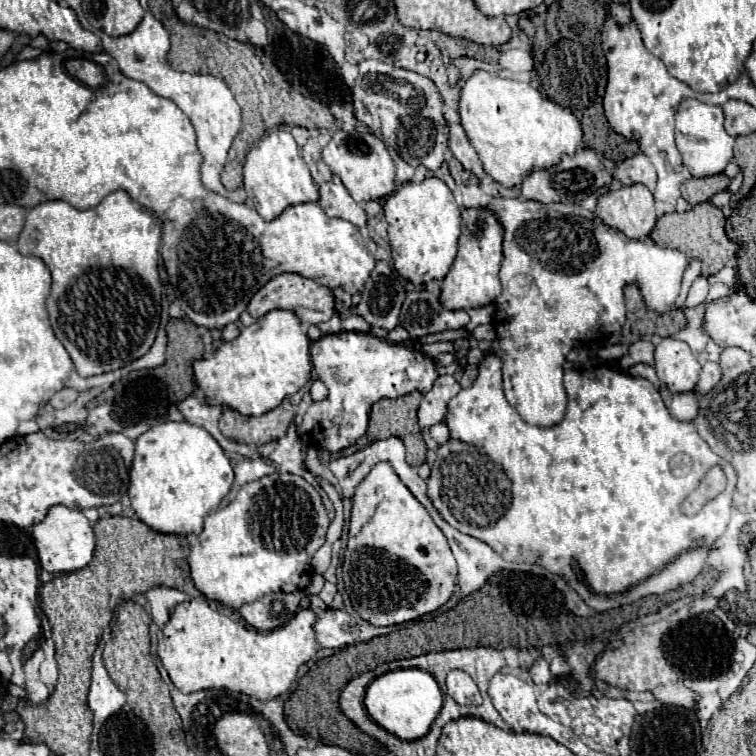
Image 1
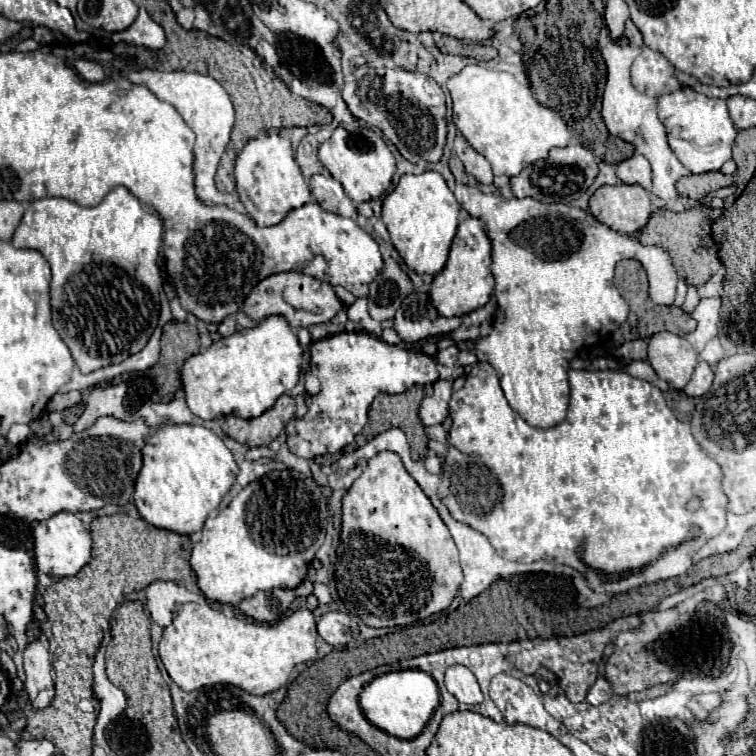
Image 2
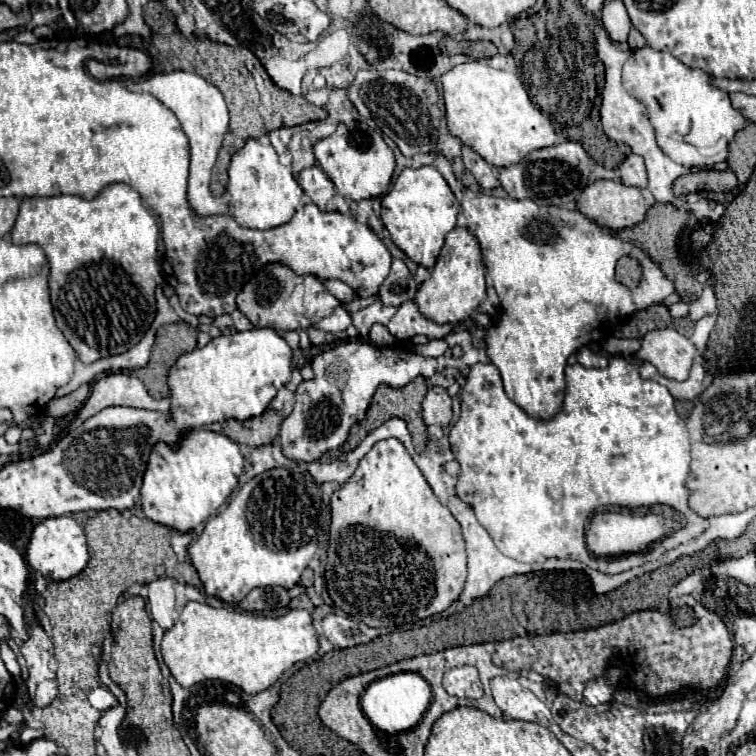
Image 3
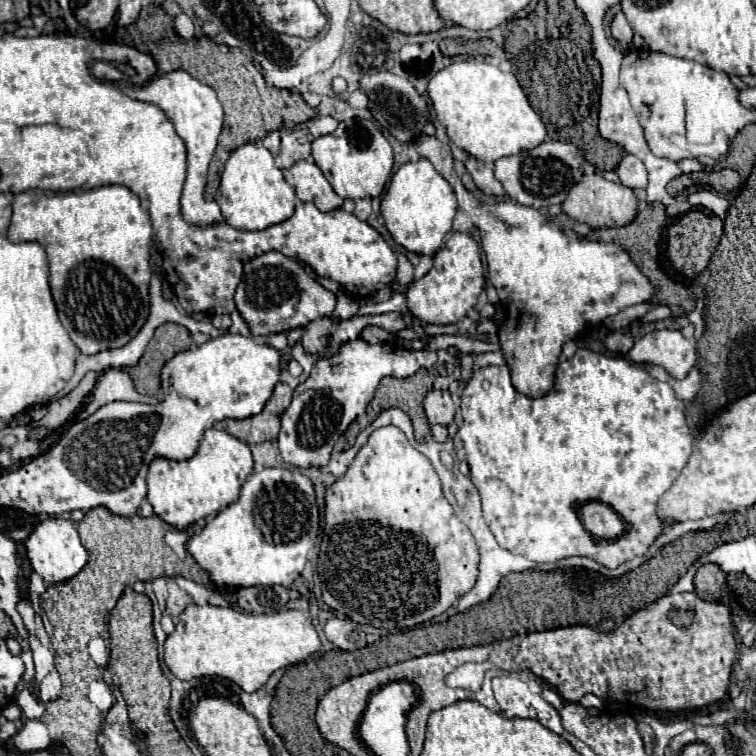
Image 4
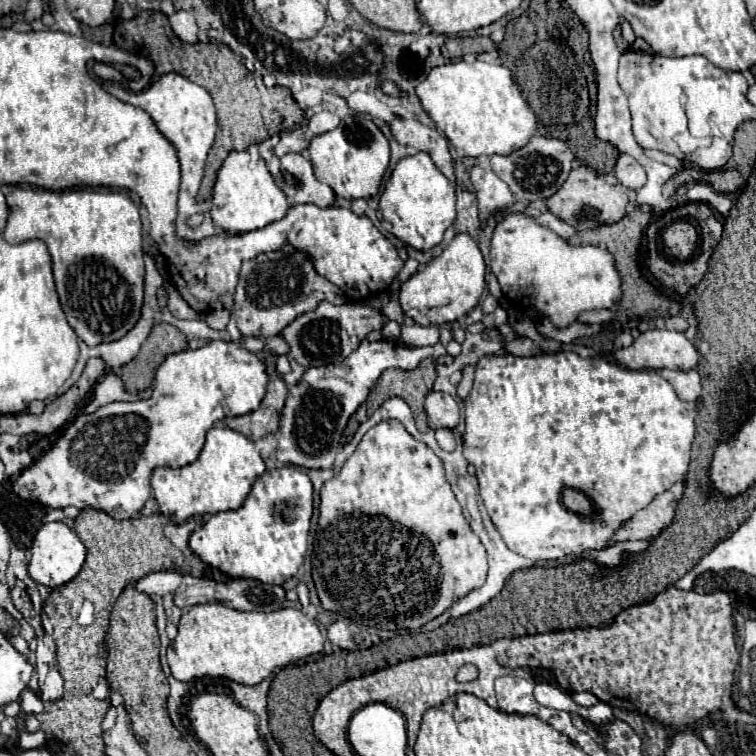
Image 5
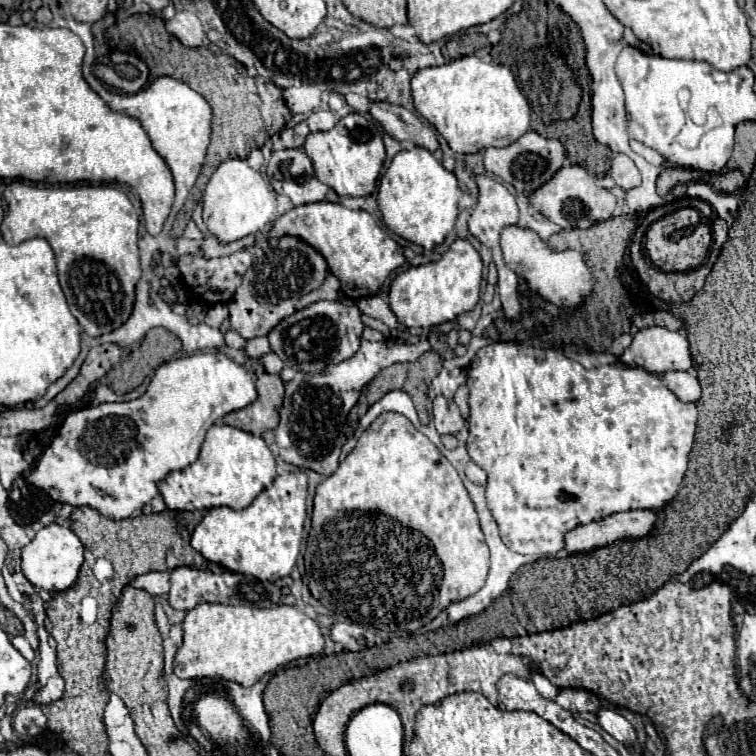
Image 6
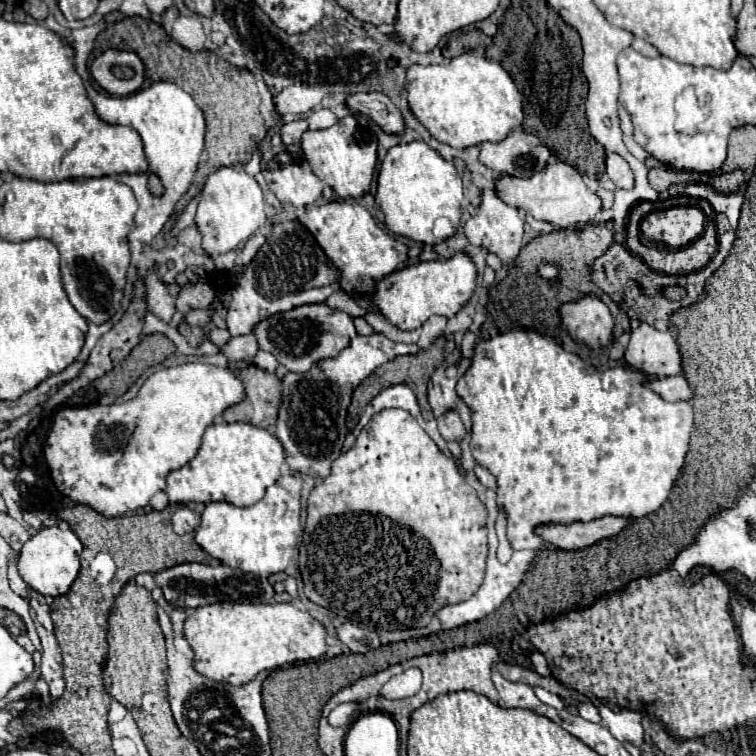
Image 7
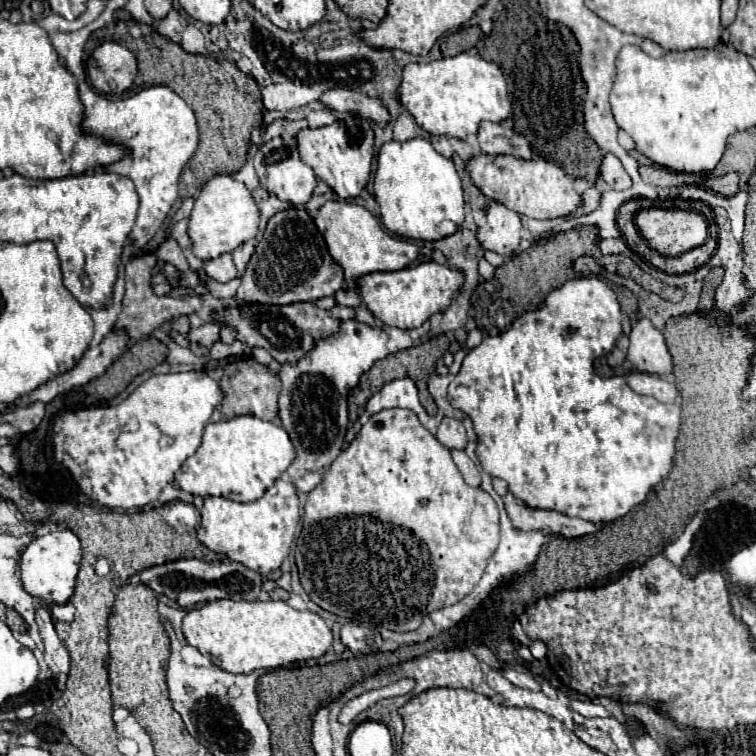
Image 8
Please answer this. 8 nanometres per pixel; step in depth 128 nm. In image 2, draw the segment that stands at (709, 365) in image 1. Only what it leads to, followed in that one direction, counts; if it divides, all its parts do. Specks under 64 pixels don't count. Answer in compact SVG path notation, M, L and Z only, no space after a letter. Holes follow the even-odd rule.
M698 362L690 382L684 386L684 394L686 396L702 396L712 386L712 380L714 380L714 372L712 372L710 364L708 362Z

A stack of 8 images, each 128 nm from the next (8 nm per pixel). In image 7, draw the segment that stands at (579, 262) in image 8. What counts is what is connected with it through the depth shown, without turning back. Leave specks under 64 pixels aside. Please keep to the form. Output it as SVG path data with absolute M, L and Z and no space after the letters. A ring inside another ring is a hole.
M716 214L716 230L718 230L718 252L712 256L712 260L702 268L702 270L696 270L696 272L690 272L690 274L684 274L684 276L668 276L668 274L660 274L660 272L654 272L654 270L650 270L636 254L632 254L622 242L614 242L608 250L606 250L606 254L602 254L600 258L596 258L594 262L592 262L592 266L590 266L590 276L592 276L592 280L594 280L594 284L598 286L598 288L602 288L614 302L618 300L618 304L622 306L624 304L624 308L628 310L628 312L632 312L632 314L636 314L642 322L648 322L648 324L656 324L658 320L668 320L670 318L670 314L674 312L674 310L678 310L678 308L684 308L684 302L686 302L686 306L688 304L692 304L694 300L696 300L696 296L700 296L702 294L702 284L704 284L704 280L724 262L724 258L730 254L730 250L732 250L732 242L734 242L734 230L732 230L732 226L728 224L728 218L724 216L724 214ZM668 284L676 284L676 286L684 286L686 290L688 290L688 296L684 298L684 300L680 300L680 302L664 302L664 296L662 296L662 292L660 292L660 288L664 288L664 286L668 286Z

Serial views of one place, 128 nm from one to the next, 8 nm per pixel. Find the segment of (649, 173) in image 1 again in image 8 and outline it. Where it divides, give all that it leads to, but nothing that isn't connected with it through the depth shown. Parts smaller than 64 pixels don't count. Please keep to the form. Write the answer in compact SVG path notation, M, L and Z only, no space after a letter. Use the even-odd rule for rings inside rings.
M606 154L606 156L602 158L600 176L604 178L604 182L606 182L612 190L626 190L626 188L630 188L630 184L632 184L630 176L626 174L626 170L622 168L620 160L618 160L614 154Z

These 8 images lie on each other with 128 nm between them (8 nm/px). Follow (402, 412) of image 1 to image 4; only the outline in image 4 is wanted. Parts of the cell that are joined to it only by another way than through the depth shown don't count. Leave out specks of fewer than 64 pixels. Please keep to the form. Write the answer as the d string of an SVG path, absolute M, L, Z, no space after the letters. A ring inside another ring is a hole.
M421 368L414 376L410 376L410 378L402 378L402 380L396 380L396 378L384 378L380 384L378 384L378 388L376 388L376 394L374 394L374 398L372 398L372 402L370 402L370 406L366 408L366 414L359 416L346 430L344 436L347 438L348 443L353 443L356 439L356 436L361 431L363 427L365 427L364 422L358 419L362 419L363 421L367 421L367 424L372 422L382 410L386 410L388 406L400 406L408 416L410 416L410 420L412 420L412 424L414 424L414 436L416 436L416 440L418 442L424 442L428 436L430 436L430 424L428 424L428 420L426 420L426 414L424 414L424 408L422 408L422 402L424 402L424 396L426 396L427 392L433 389L434 376L431 375L425 368Z

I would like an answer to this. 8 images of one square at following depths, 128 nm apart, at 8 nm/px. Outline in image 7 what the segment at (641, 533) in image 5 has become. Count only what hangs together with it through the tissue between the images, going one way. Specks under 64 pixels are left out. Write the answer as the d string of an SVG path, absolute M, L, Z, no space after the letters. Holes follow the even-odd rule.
M604 516L592 522L572 522L572 524L540 524L536 526L536 534L548 544L562 550L578 550L596 544L602 538L618 534L624 526L628 526L628 518Z

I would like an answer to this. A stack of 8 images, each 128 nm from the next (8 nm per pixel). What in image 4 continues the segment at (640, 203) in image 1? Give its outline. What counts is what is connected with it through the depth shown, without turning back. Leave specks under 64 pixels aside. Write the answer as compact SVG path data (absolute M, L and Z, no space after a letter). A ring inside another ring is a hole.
M584 174L582 182L576 182L570 188L570 194L566 194L566 202L562 202L562 212L590 228L608 228L608 226L630 224L638 214L636 204L638 204L638 200L636 200L632 188L626 188L616 182L608 182L598 174Z

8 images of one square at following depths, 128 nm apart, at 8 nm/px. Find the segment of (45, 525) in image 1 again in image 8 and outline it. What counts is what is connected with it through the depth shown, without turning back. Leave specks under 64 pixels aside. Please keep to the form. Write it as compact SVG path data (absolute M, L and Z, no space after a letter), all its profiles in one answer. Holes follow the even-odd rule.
M68 528L34 538L24 548L20 558L20 580L24 590L48 604L66 604L74 594L80 558L82 558L80 540Z

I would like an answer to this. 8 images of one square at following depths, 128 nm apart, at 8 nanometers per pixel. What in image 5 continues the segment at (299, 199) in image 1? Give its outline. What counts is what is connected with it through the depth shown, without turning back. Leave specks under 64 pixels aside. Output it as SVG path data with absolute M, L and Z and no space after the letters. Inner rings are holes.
M230 152L218 170L218 178L212 190L212 222L216 228L228 234L244 234L268 226L270 222L280 220L288 212L288 202L284 192L274 184L272 174L268 172L264 160L250 164L248 152Z

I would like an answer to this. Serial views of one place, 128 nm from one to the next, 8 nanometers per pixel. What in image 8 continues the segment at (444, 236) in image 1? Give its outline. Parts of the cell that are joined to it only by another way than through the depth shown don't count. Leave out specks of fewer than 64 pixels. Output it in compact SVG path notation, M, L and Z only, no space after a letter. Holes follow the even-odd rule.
M424 138L406 142L392 140L380 148L374 176L374 198L380 204L382 224L404 238L438 240L440 222L448 220L456 226L464 222L462 184L454 162L438 154Z

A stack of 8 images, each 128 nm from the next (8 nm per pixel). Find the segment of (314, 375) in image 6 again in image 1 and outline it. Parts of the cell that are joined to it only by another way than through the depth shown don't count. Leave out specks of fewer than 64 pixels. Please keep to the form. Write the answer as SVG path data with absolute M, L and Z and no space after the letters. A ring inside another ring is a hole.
M340 332L340 334L328 334L322 336L320 340L312 342L310 346L310 358L316 370L316 376L326 384L328 388L328 398L322 402L314 402L306 414L304 414L304 422L298 426L298 436L300 438L310 438L314 442L314 446L320 446L324 450L330 452L338 452L350 444L354 444L368 428L368 412L372 408L374 402L378 402L380 398L398 398L404 394L410 394L414 390L426 394L434 380L438 378L436 372L436 364L430 356L422 354L420 350L408 350L402 344L388 344L372 334L360 334L360 332ZM330 416L334 420L334 424L326 424L322 426L322 418Z

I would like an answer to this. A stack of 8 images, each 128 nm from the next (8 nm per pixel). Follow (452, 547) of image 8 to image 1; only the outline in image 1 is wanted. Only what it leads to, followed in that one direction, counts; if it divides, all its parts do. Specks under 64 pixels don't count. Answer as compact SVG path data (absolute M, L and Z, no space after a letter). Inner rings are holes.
M378 462L378 466L374 466L358 484L352 496L348 546L342 560L342 580L354 610L372 626L392 626L416 620L438 610L450 600L456 586L456 574L456 560L442 530L398 478L394 468L388 462Z

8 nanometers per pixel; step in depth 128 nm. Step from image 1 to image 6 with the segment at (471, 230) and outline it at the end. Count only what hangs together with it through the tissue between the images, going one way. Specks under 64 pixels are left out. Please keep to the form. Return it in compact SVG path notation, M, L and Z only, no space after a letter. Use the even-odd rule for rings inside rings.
M456 240L450 250L438 260L422 266L410 266L400 272L388 292L388 302L400 324L406 328L430 328L450 322L456 316L470 312L480 298L482 258L468 240Z

